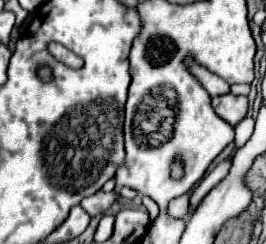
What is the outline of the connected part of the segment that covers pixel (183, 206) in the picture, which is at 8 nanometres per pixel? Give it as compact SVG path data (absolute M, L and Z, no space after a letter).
M187 192L187 194L175 198L169 204L169 212L171 212L173 218L185 218L185 220L189 220L189 216L191 216L191 212L189 212L189 198L191 198L191 194L193 192Z

